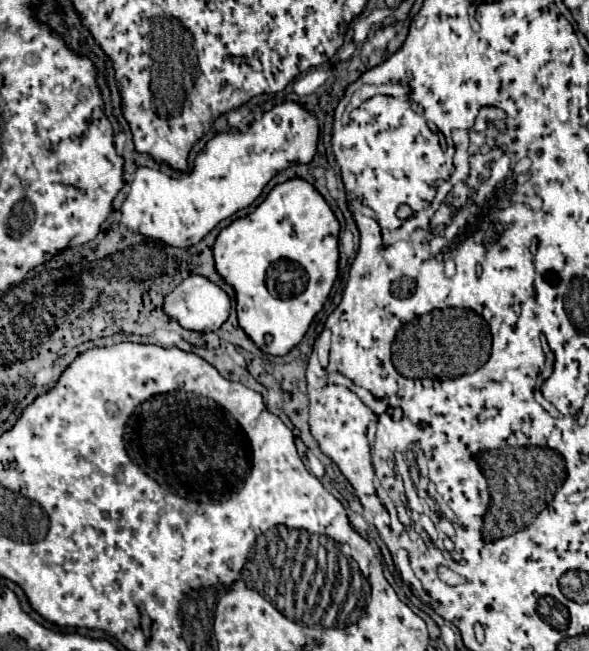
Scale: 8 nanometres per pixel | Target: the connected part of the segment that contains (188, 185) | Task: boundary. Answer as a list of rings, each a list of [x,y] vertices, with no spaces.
[[[284,102],[274,106],[272,110],[264,112],[260,120],[254,120],[246,130],[226,130],[216,132],[214,138],[210,138],[194,158],[194,166],[190,174],[182,178],[172,178],[168,174],[162,174],[160,170],[140,166],[136,170],[136,176],[130,184],[130,192],[120,208],[122,224],[134,232],[142,234],[154,240],[162,240],[164,244],[176,246],[176,248],[190,248],[198,244],[214,226],[218,226],[222,220],[230,218],[234,212],[248,208],[264,190],[264,186],[272,180],[272,176],[290,164],[296,162],[310,162],[316,154],[316,142],[318,142],[318,124],[316,120],[296,102]]]

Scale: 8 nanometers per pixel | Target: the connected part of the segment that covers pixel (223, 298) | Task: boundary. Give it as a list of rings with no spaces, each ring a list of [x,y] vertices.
[[[188,276],[182,284],[178,284],[164,300],[162,310],[186,330],[194,332],[216,332],[230,314],[230,298],[224,290],[212,284],[204,276]]]

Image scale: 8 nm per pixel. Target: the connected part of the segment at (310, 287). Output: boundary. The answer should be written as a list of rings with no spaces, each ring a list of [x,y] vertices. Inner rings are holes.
[[[292,178],[274,186],[254,212],[236,218],[218,234],[214,244],[218,274],[236,292],[240,328],[262,352],[272,356],[288,354],[302,340],[316,312],[322,310],[338,276],[338,230],[336,216],[316,188],[302,178]]]

